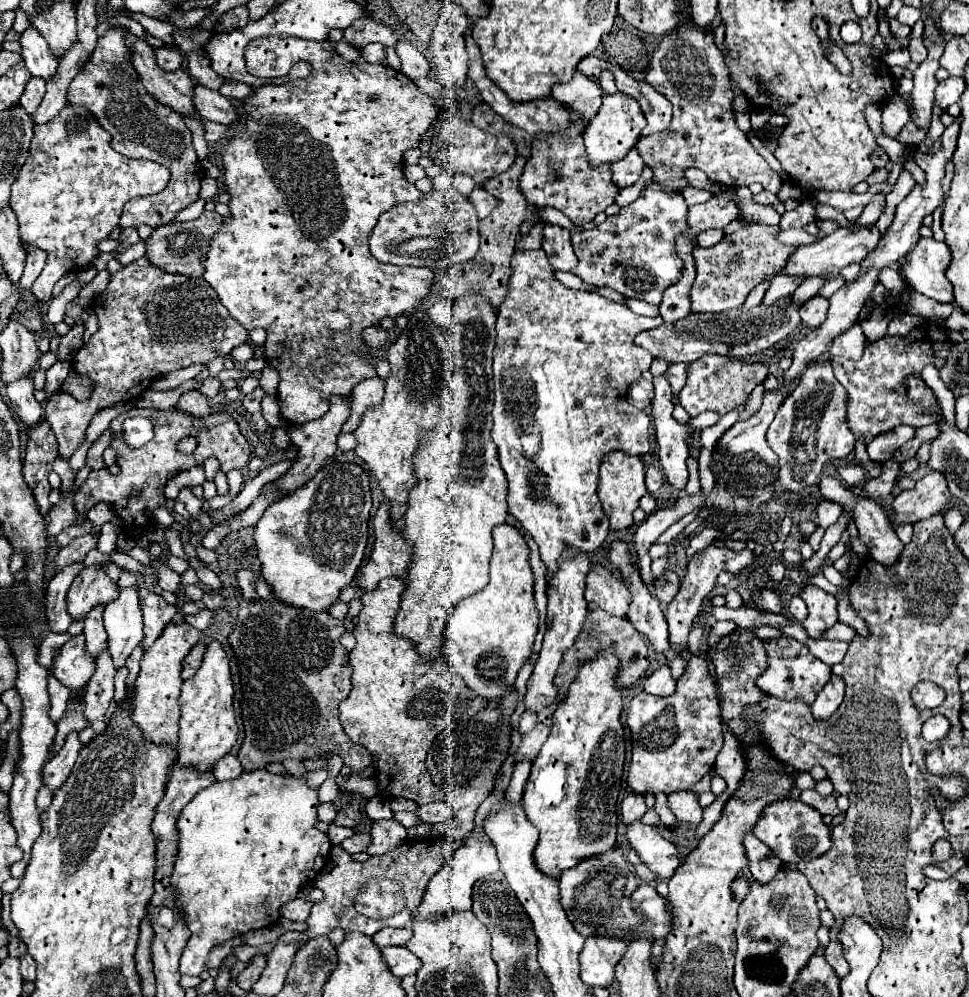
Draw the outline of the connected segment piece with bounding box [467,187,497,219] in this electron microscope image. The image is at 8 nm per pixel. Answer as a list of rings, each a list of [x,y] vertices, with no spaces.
[[[475,187],[475,189],[467,195],[467,199],[473,203],[479,219],[487,217],[487,215],[493,211],[493,207],[497,205],[497,199],[493,199],[493,197],[491,197],[485,189],[481,189],[481,187]]]

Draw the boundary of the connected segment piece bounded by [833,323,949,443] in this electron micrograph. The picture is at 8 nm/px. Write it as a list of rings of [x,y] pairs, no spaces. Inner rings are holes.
[[[925,323],[905,337],[883,337],[875,343],[867,343],[865,353],[859,361],[833,359],[835,377],[847,391],[847,423],[857,441],[867,443],[899,425],[923,427],[931,425],[933,419],[937,419],[933,411],[917,411],[917,407],[909,407],[905,399],[903,377],[909,373],[921,373],[925,365],[935,365],[939,369],[949,353],[945,345],[945,335],[931,323]]]

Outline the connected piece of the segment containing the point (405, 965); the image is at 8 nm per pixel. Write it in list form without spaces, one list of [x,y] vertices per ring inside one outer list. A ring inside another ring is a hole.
[[[385,947],[385,949],[381,949],[381,957],[383,957],[387,969],[397,977],[411,975],[421,967],[419,957],[413,955],[405,947]]]

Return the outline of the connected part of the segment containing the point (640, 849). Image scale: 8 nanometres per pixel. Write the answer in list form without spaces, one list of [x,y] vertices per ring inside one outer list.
[[[641,821],[627,827],[627,837],[631,847],[637,851],[639,859],[659,877],[659,879],[671,879],[677,867],[681,865],[675,845],[661,837],[661,833],[651,827],[643,825]]]

